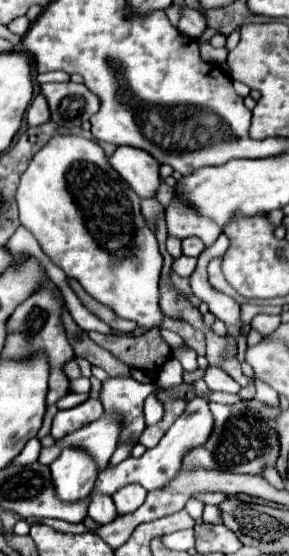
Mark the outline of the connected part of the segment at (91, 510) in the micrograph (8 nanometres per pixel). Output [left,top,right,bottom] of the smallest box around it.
[88,495,118,525]

